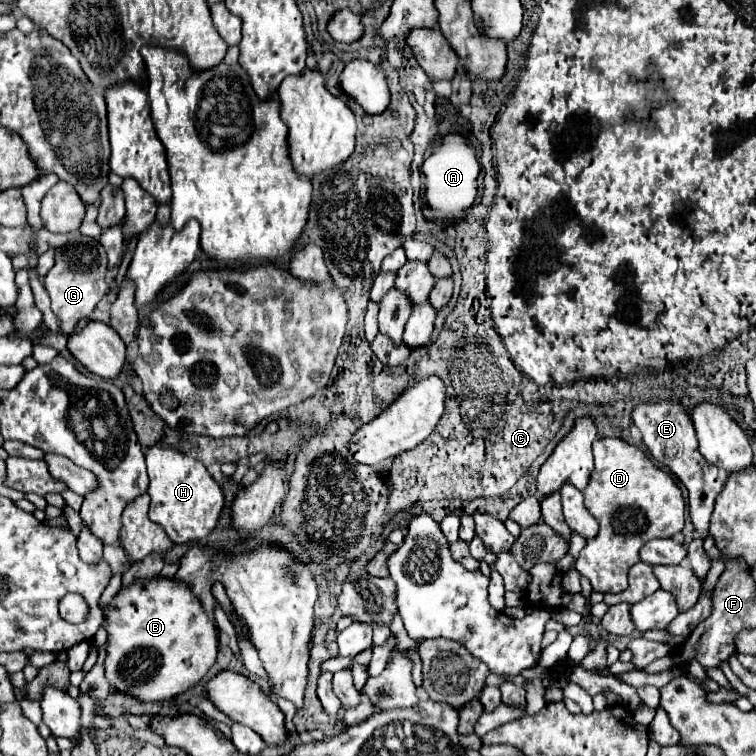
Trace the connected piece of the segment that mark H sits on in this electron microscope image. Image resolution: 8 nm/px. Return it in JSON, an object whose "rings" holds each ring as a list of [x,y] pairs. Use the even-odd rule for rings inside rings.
{"rings":[[[151,446],[145,458],[149,474],[147,494],[151,496],[149,520],[159,524],[173,544],[189,544],[203,540],[217,526],[225,506],[225,496],[219,484],[213,480],[213,476],[201,462],[173,448]]]}

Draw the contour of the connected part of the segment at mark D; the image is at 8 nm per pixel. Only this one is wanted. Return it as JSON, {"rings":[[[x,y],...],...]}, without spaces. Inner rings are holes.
{"rings":[[[599,438],[593,442],[593,456],[594,470],[583,496],[601,528],[581,550],[575,568],[589,578],[595,592],[621,592],[627,588],[629,568],[639,562],[639,548],[653,538],[671,538],[683,530],[685,500],[673,478],[625,440]],[[625,510],[629,510],[629,518],[619,520]]]}

